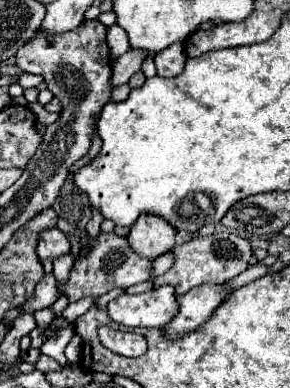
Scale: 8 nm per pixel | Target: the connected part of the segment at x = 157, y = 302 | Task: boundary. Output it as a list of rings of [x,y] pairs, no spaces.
[[[162,286],[144,294],[122,294],[106,310],[114,322],[128,328],[160,328],[178,312],[178,304],[172,286]]]

